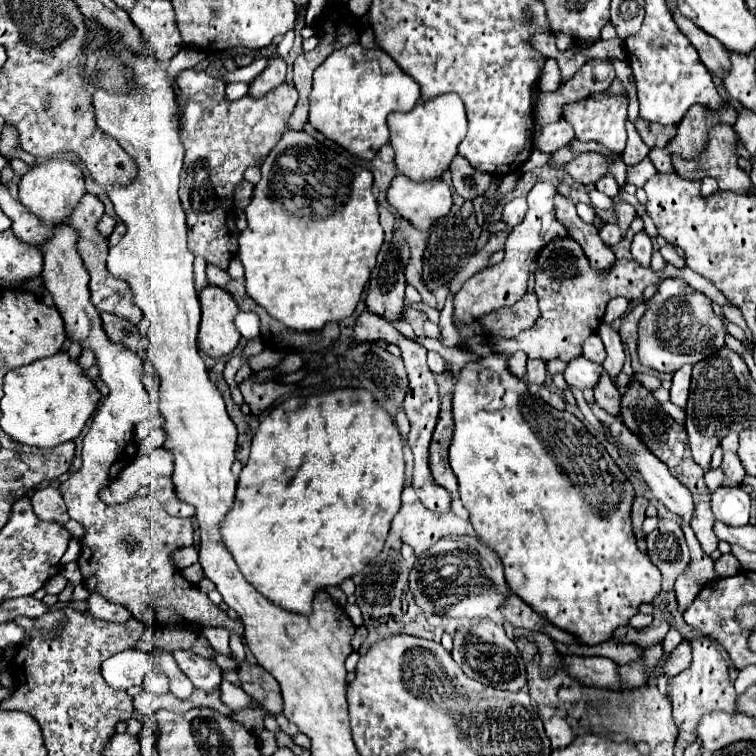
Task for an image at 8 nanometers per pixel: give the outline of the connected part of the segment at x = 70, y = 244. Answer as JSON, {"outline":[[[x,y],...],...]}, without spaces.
{"outline":[[[69,224],[57,226],[53,238],[45,242],[45,266],[43,266],[43,284],[53,294],[55,308],[59,310],[67,338],[79,342],[81,348],[89,348],[95,354],[95,366],[99,368],[99,378],[107,384],[109,396],[97,406],[93,422],[87,436],[83,438],[83,466],[65,482],[59,490],[67,504],[69,516],[81,522],[87,530],[81,540],[81,556],[77,560],[83,584],[89,592],[99,592],[107,600],[125,606],[137,620],[147,626],[183,626],[183,628],[201,628],[201,626],[225,626],[243,636],[243,624],[231,620],[221,608],[217,608],[207,594],[197,586],[189,584],[179,570],[171,564],[171,552],[183,546],[193,544],[193,524],[189,518],[171,518],[163,506],[155,500],[153,494],[145,498],[129,498],[123,504],[107,506],[99,500],[101,488],[133,462],[137,446],[133,442],[133,428],[137,422],[151,418],[151,398],[141,382],[145,374],[141,358],[127,350],[123,344],[115,344],[107,338],[101,328],[101,318],[97,308],[89,300],[89,274],[77,254],[77,230]]]}

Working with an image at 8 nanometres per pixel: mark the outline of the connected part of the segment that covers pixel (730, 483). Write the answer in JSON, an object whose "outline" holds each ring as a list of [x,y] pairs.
{"outline":[[[725,452],[723,454],[723,464],[721,464],[721,470],[725,474],[725,480],[721,486],[725,488],[735,488],[735,486],[741,486],[743,484],[743,478],[745,478],[745,470],[743,470],[743,464],[739,460],[739,456],[735,452]]]}

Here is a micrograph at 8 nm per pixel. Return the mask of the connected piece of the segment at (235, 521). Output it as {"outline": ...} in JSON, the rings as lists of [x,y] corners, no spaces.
{"outline":[[[335,390],[335,392],[307,396],[307,398],[293,396],[281,404],[273,406],[271,412],[267,412],[267,416],[261,420],[257,434],[253,438],[253,444],[251,444],[249,460],[237,478],[237,492],[235,492],[233,508],[221,522],[221,536],[223,536],[227,550],[231,552],[233,560],[237,562],[239,570],[243,572],[247,582],[251,586],[255,586],[255,590],[259,590],[267,600],[271,600],[273,604],[277,604],[289,612],[307,614],[313,606],[313,596],[321,588],[339,586],[345,578],[359,574],[369,564],[369,560],[375,558],[383,550],[383,544],[385,544],[385,538],[389,532],[389,524],[401,508],[403,484],[405,484],[405,462],[403,462],[401,434],[399,434],[395,422],[391,420],[391,416],[373,400],[369,390]]]}

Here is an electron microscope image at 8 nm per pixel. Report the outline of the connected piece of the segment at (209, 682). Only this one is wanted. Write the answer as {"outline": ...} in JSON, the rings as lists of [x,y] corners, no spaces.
{"outline":[[[175,650],[173,652],[179,668],[183,670],[185,676],[189,676],[189,680],[193,682],[193,686],[199,686],[203,690],[213,690],[215,686],[219,686],[221,682],[221,670],[217,668],[217,664],[213,660],[201,658],[193,652],[185,652],[185,650]]]}

